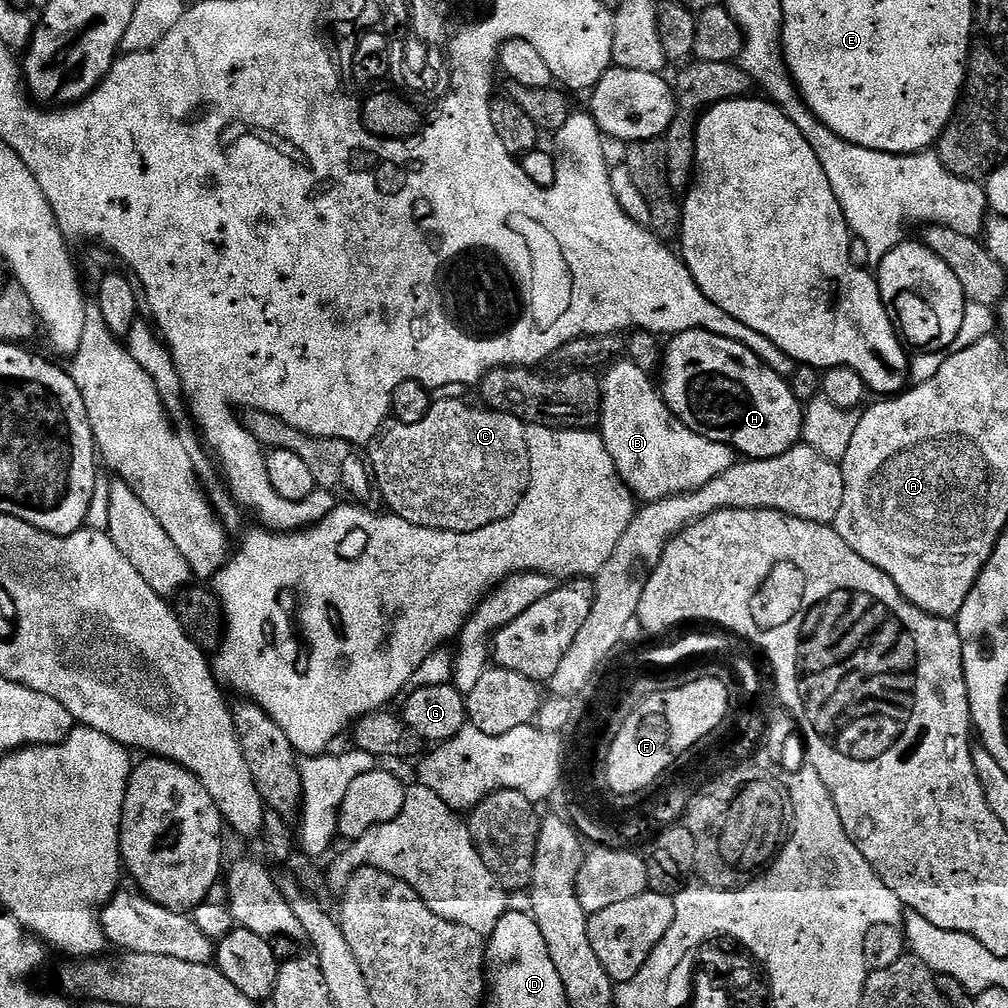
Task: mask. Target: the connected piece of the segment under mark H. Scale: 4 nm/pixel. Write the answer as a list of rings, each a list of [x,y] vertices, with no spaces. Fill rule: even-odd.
[[[701,328],[679,332],[667,341],[662,352],[662,395],[668,409],[690,430],[710,438],[714,442],[729,444],[741,457],[749,460],[778,458],[786,450],[801,443],[804,435],[804,410],[798,398],[794,398],[792,385],[766,366],[746,346],[718,334],[710,334]]]

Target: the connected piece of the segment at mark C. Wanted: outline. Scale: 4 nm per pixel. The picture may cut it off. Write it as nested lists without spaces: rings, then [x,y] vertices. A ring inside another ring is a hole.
[[[464,400],[438,401],[433,403],[430,414],[426,414],[426,418],[422,418],[422,422],[414,422],[413,424],[398,422],[395,418],[389,419],[366,446],[366,460],[370,465],[370,475],[378,492],[380,488],[381,498],[388,503],[387,511],[391,515],[423,528],[446,530],[447,532],[473,532],[474,530],[482,530],[482,526],[490,526],[494,522],[514,514],[514,510],[522,502],[530,482],[530,450],[526,446],[528,428],[523,420],[519,420],[517,416],[511,416],[509,412],[494,412],[484,406],[471,408],[468,404],[470,403]]]

